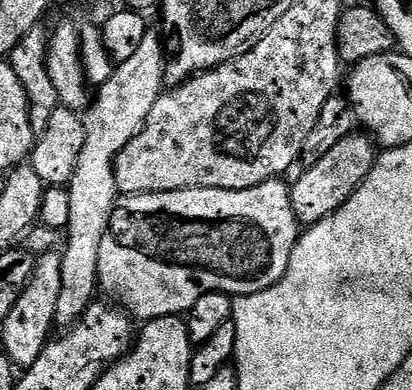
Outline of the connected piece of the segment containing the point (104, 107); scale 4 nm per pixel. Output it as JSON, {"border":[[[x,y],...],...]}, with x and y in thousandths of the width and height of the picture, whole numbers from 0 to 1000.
{"border":[[[359,77],[352,97],[342,105],[342,118],[328,136],[303,159],[279,167],[279,187],[265,200],[265,210],[238,218],[233,241],[218,259],[216,274],[209,279],[206,295],[199,300],[201,321],[206,323],[206,374],[197,374],[197,405],[187,405],[187,426],[177,436],[177,456],[172,469],[160,474],[163,495],[167,497],[167,579],[158,587],[158,633],[150,638],[148,654],[148,756],[138,764],[138,805],[133,808],[136,833],[172,836],[194,810],[206,805],[206,795],[218,779],[233,777],[235,741],[240,738],[240,664],[245,662],[245,610],[255,610],[255,590],[265,579],[269,554],[279,544],[284,521],[284,485],[279,477],[279,403],[299,390],[299,377],[347,331],[347,315],[357,310],[362,282],[371,282],[371,272],[381,262],[381,251],[393,246],[400,233],[400,103],[383,79]]]}

